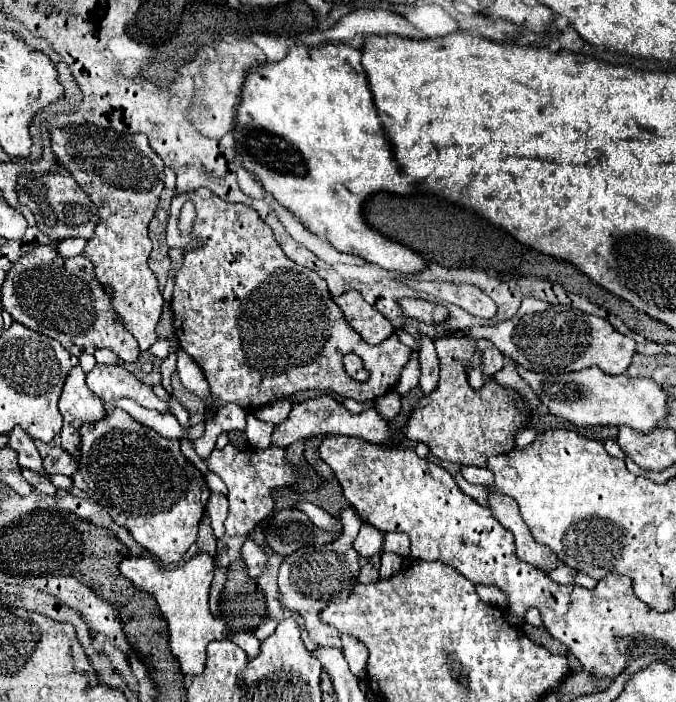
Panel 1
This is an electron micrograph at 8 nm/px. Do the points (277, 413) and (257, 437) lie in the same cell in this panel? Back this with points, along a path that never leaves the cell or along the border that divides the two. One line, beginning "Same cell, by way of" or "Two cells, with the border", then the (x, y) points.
Two cells, with the border (251, 413), (255, 414), (259, 419), (262, 419), (265, 422), (273, 423), (276, 426)

